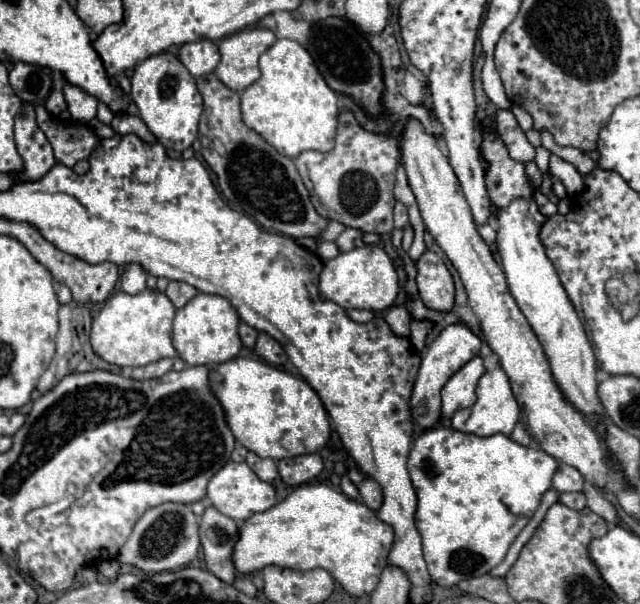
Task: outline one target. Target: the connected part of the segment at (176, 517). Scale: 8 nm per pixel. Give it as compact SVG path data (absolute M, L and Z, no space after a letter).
M161 503L149 509L135 525L131 537L121 547L117 561L129 563L145 573L159 573L159 571L177 571L191 563L199 551L199 523L195 513L189 505L181 503Z

